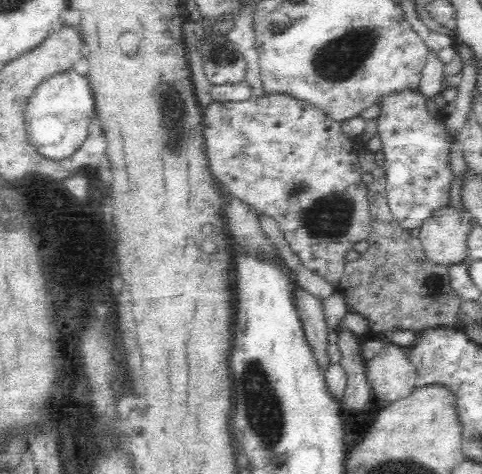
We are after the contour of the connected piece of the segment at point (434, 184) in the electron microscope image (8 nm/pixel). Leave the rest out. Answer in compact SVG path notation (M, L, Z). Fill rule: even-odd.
M419 85L396 92L382 93L373 100L378 110L373 124L376 127L376 138L380 140L382 149L387 203L392 214L399 221L399 226L408 231L421 227L434 212L450 208L450 192L455 178L450 160L452 160L454 144L459 144L462 140L458 129L448 127L443 109L432 111L428 107L428 100Z

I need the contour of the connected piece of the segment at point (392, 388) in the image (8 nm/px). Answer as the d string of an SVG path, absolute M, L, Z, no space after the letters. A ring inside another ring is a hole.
M382 343L380 350L372 358L363 359L363 371L373 398L392 402L408 396L415 388L417 378L415 368L408 362L405 351L392 343Z

